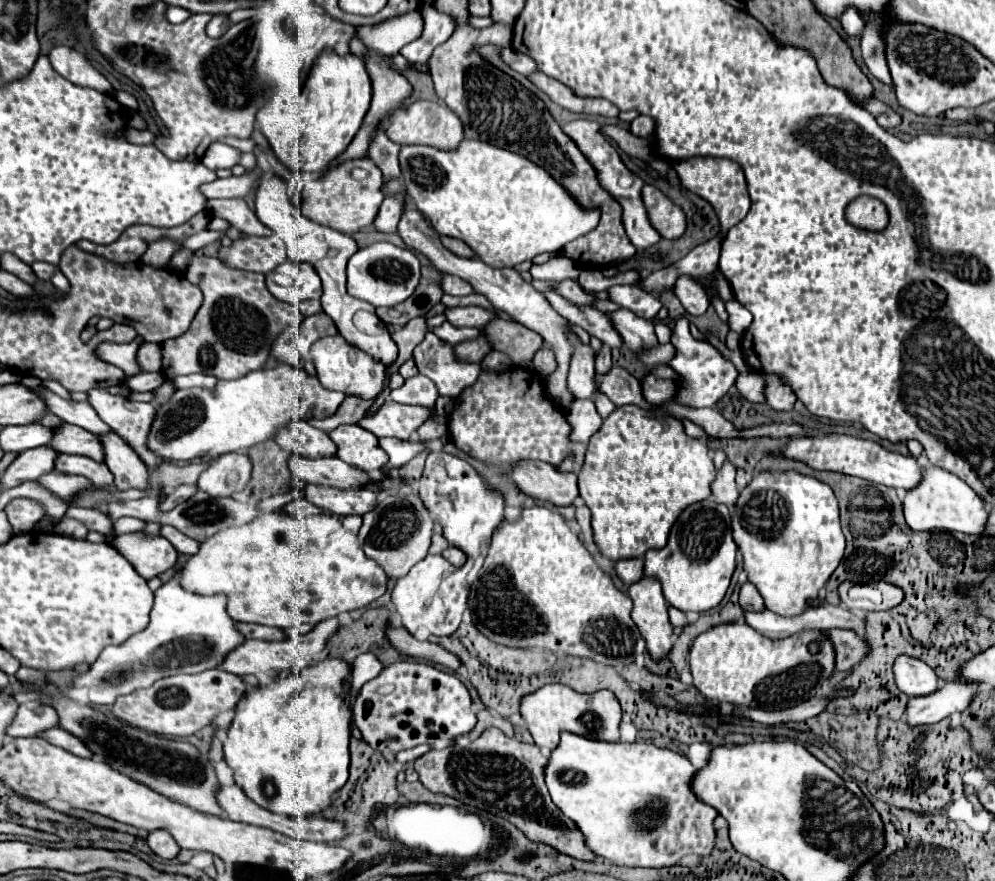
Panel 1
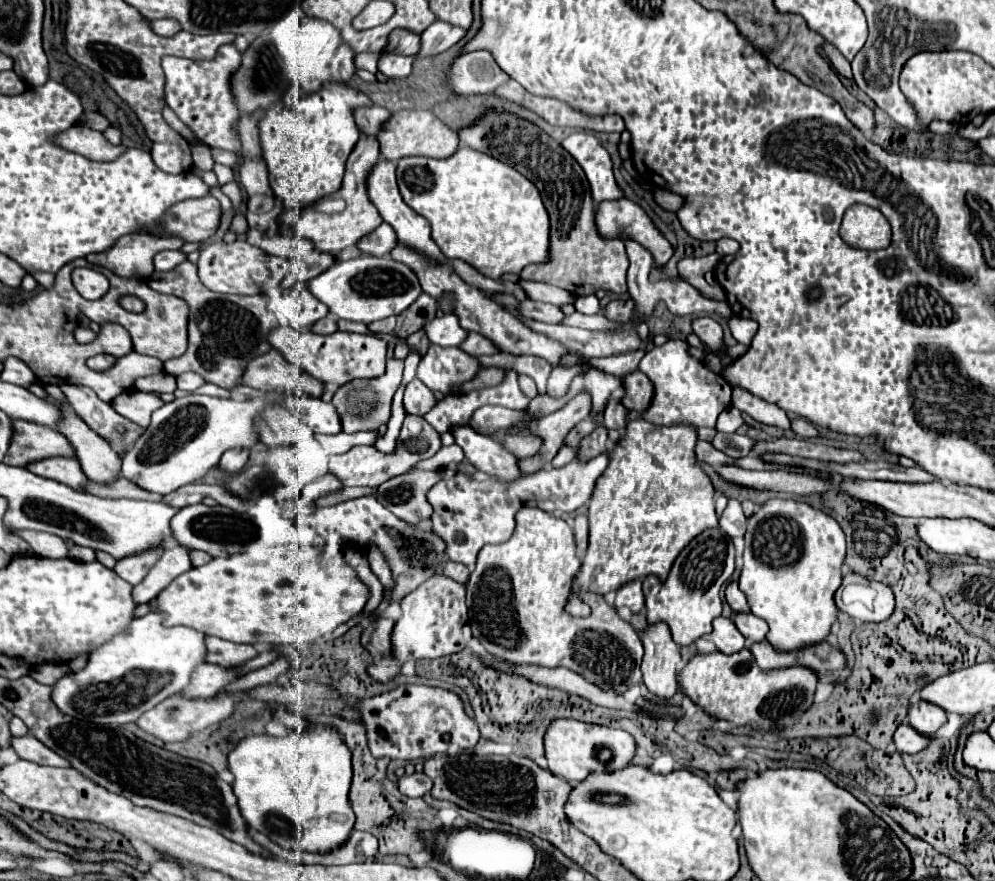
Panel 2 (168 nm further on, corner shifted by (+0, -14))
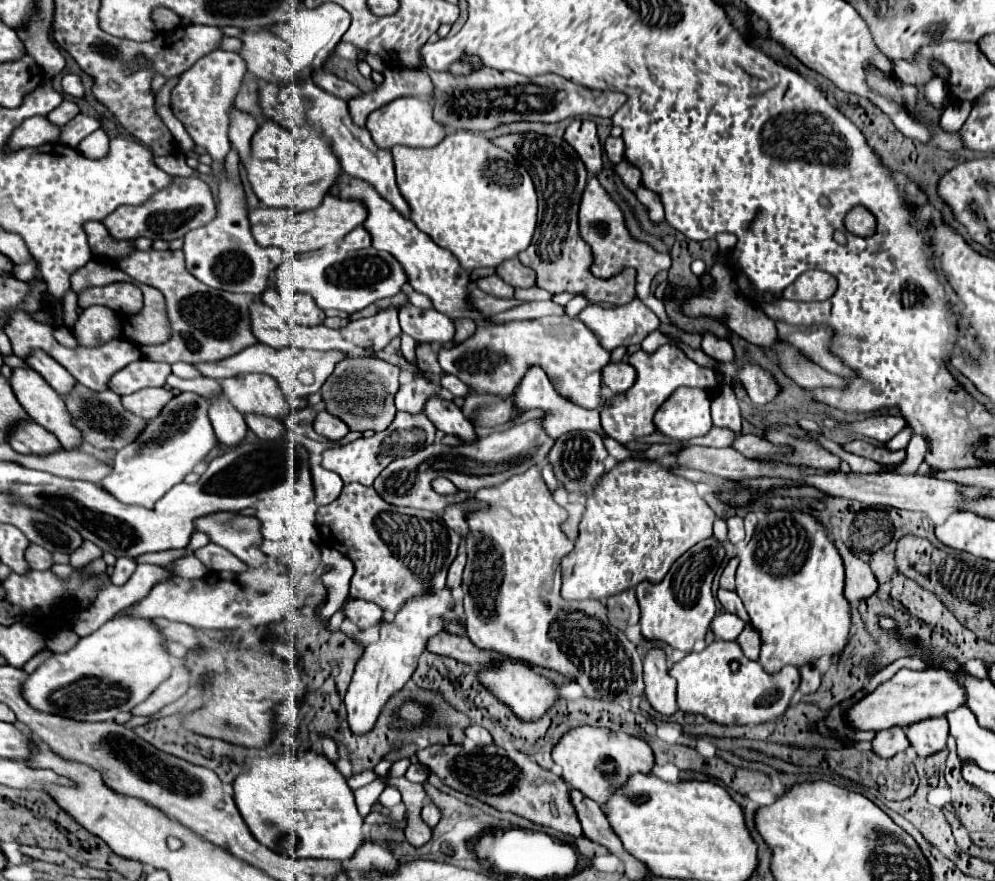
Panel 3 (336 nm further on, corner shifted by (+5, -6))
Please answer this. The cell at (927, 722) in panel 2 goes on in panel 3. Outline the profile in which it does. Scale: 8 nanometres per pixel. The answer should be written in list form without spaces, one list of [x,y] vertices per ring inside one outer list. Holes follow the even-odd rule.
[[[937,717],[925,723],[915,723],[915,727],[907,727],[905,735],[919,757],[931,757],[947,747],[949,725],[945,717]]]

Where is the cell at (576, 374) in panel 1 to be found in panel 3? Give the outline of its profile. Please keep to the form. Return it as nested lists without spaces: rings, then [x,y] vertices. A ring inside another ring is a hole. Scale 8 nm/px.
[[[533,419],[527,423],[521,423],[509,431],[503,433],[491,433],[485,439],[477,439],[475,443],[461,443],[455,447],[433,443],[411,457],[395,459],[389,467],[381,471],[381,475],[375,479],[375,491],[389,499],[393,505],[405,505],[413,509],[425,509],[439,513],[451,503],[463,503],[475,495],[481,487],[493,487],[497,483],[503,483],[503,479],[509,479],[517,473],[525,473],[531,465],[539,465],[547,453],[549,447],[553,447],[553,439],[545,435],[541,429],[541,421]],[[447,477],[455,487],[455,495],[439,495],[433,489],[433,479]]]

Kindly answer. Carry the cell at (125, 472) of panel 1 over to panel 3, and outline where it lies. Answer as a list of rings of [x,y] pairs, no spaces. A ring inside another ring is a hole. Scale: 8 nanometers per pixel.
[[[17,367],[17,369],[13,369],[9,383],[11,383],[11,389],[13,389],[17,401],[21,403],[21,407],[27,411],[27,415],[35,423],[39,423],[41,427],[45,427],[47,431],[51,431],[65,449],[77,449],[77,447],[81,447],[81,443],[83,443],[81,431],[77,431],[77,427],[73,427],[73,423],[69,421],[69,413],[65,411],[63,397],[57,395],[57,391],[53,391],[33,369],[29,369],[29,367]]]

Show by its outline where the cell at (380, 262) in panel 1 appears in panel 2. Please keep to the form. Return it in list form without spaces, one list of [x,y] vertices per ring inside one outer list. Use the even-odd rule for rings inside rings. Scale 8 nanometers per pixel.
[[[354,255],[350,259],[336,257],[336,265],[326,273],[318,275],[308,283],[308,289],[314,297],[318,297],[330,313],[348,321],[362,321],[366,325],[400,315],[408,309],[418,295],[422,293],[418,275],[404,263],[398,263],[389,255]]]

